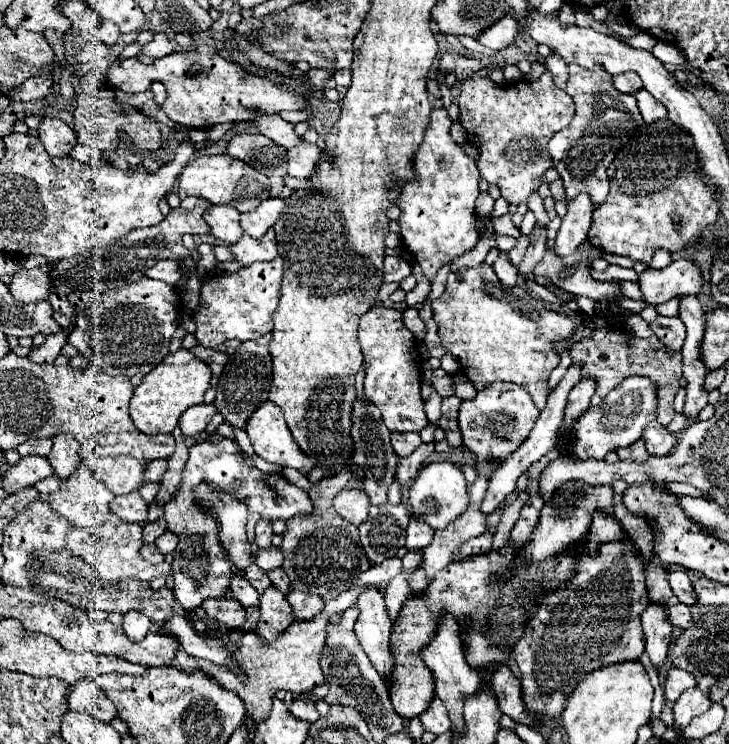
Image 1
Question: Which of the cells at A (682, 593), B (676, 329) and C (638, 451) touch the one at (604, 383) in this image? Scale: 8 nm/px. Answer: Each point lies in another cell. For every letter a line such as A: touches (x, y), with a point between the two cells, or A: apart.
A: apart
B: touches (665, 345)
C: apart

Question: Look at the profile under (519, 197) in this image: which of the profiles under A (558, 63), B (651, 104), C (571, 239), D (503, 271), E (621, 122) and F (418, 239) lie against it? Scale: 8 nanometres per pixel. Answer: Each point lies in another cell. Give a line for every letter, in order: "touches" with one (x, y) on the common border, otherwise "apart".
A: touches (553, 81)
B: apart
C: apart
D: apart
E: touches (563, 127)
F: touches (477, 168)

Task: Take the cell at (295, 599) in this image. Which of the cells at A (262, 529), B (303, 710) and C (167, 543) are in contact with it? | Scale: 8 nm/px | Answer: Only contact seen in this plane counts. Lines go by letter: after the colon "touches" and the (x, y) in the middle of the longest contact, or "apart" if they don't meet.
A: apart
B: apart
C: apart

